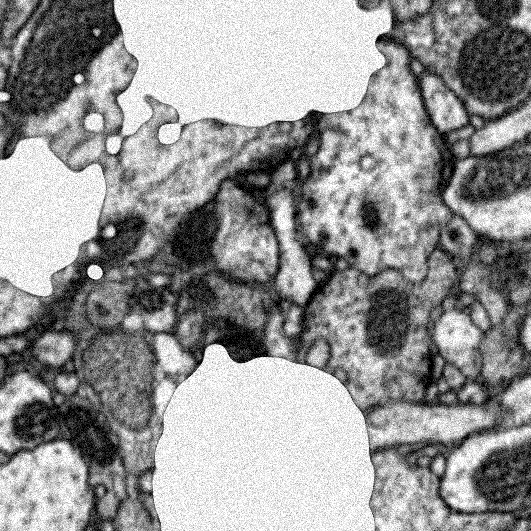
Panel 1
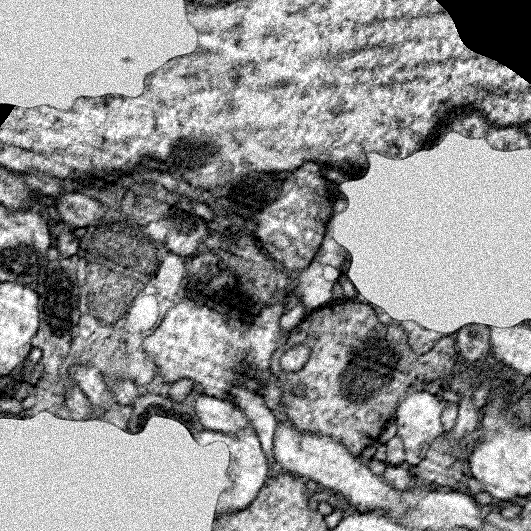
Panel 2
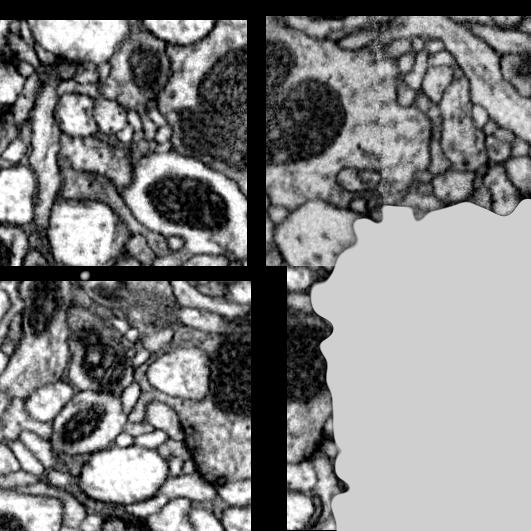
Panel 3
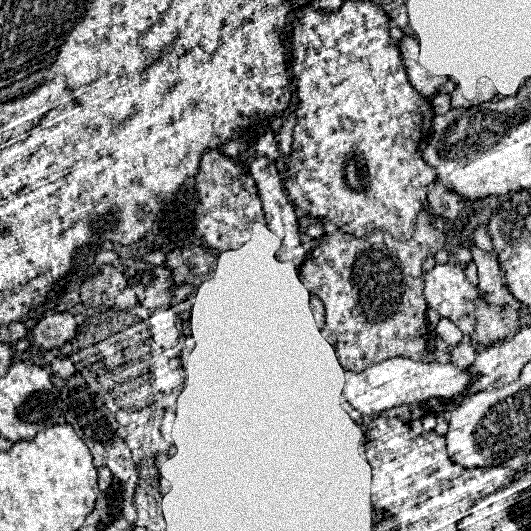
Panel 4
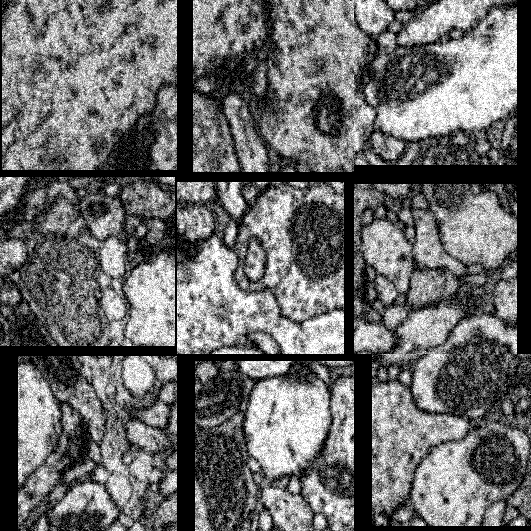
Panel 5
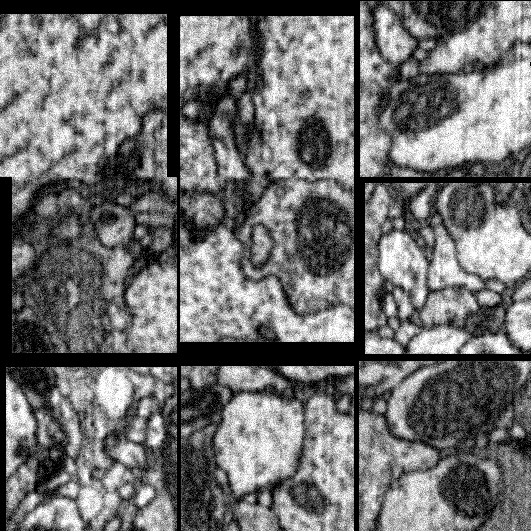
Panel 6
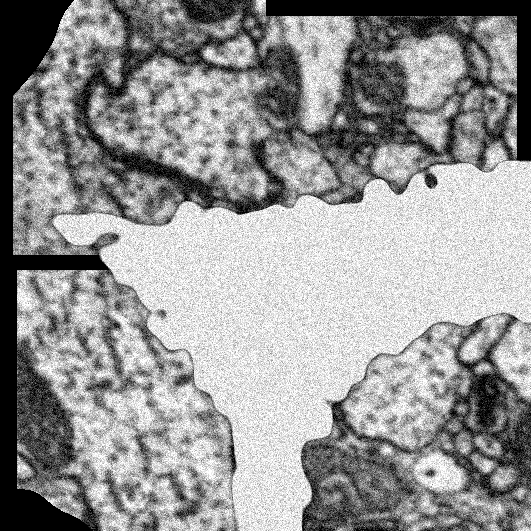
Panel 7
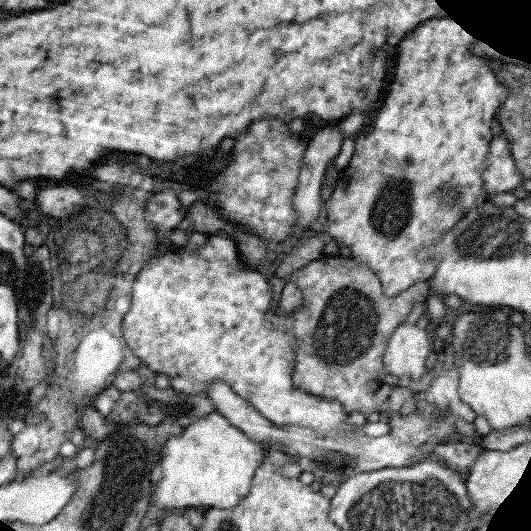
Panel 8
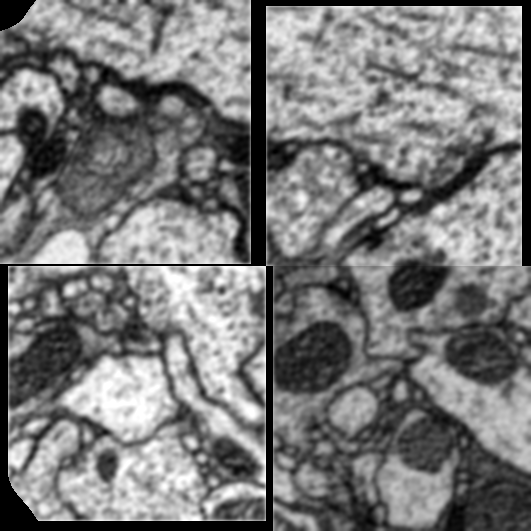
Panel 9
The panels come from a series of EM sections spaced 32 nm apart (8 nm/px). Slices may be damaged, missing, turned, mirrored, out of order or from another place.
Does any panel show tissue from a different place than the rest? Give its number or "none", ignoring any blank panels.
3

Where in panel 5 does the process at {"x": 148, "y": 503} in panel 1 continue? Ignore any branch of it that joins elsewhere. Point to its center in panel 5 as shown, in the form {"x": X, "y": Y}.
{"x": 155, "y": 440}

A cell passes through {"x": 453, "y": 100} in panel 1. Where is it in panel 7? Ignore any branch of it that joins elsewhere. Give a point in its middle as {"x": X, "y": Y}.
{"x": 240, "y": 53}

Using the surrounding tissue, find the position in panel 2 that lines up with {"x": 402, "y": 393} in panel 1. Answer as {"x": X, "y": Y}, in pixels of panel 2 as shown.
{"x": 342, "y": 438}

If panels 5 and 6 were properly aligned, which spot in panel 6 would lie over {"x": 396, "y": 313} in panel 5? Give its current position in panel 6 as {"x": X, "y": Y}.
{"x": 410, "y": 328}

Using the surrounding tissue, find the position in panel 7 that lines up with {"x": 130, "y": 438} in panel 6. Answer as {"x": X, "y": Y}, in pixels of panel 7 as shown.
{"x": 485, "y": 476}

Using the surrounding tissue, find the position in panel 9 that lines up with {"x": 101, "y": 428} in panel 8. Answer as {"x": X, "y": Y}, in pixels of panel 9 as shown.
{"x": 53, "y": 307}

